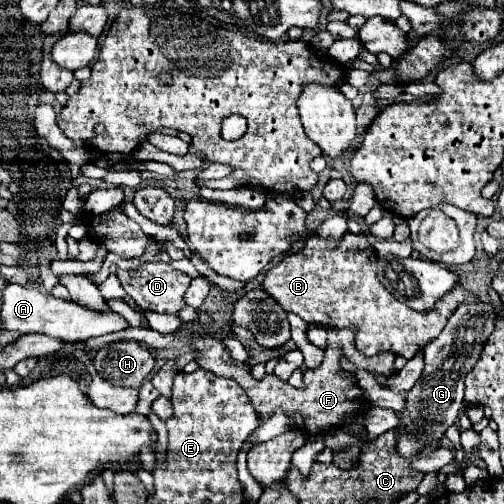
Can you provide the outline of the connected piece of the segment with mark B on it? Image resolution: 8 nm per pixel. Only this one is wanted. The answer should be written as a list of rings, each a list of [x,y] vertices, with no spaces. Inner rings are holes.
[[[345,232],[341,242],[329,242],[315,234],[305,240],[305,246],[279,262],[267,272],[263,280],[265,292],[275,298],[287,312],[301,316],[307,324],[339,328],[357,326],[357,348],[359,352],[373,356],[379,352],[391,352],[403,358],[415,358],[431,340],[435,340],[445,328],[453,310],[459,304],[477,304],[479,298],[457,284],[433,310],[417,312],[399,302],[391,292],[377,280],[375,250],[365,234]]]

